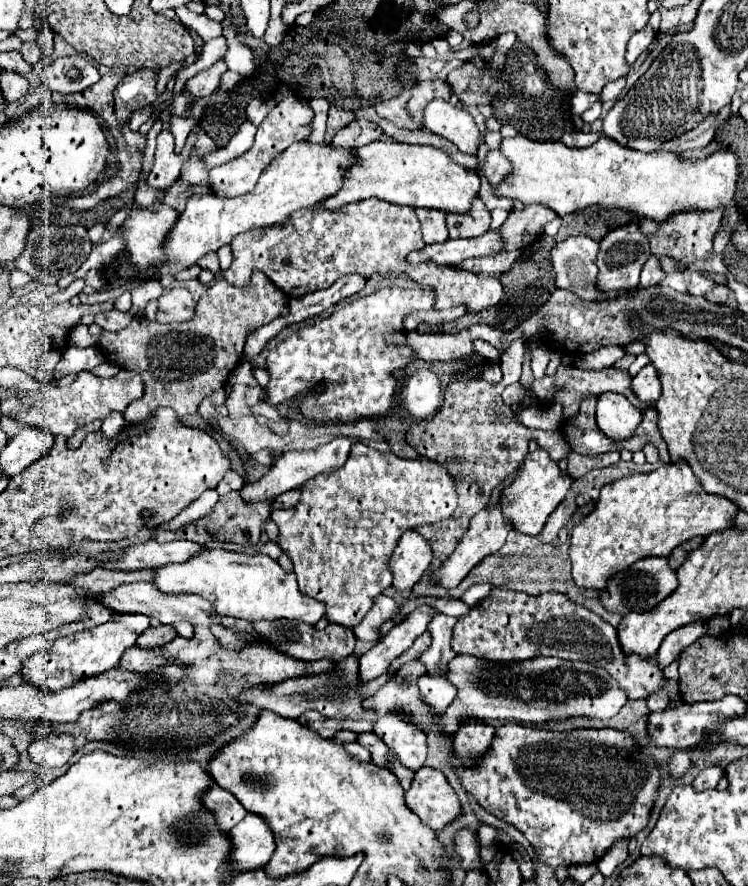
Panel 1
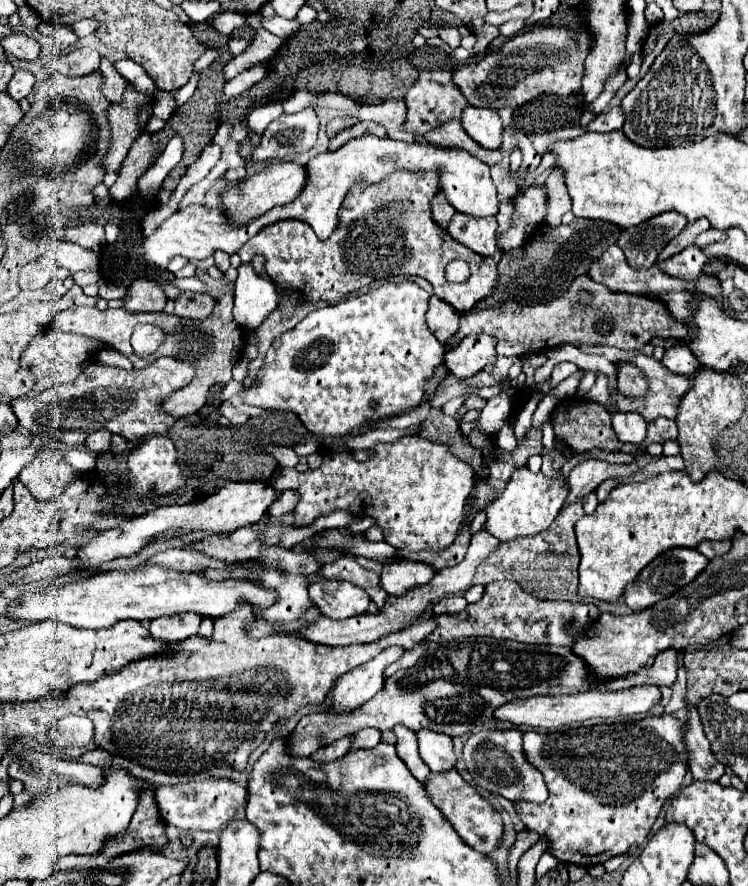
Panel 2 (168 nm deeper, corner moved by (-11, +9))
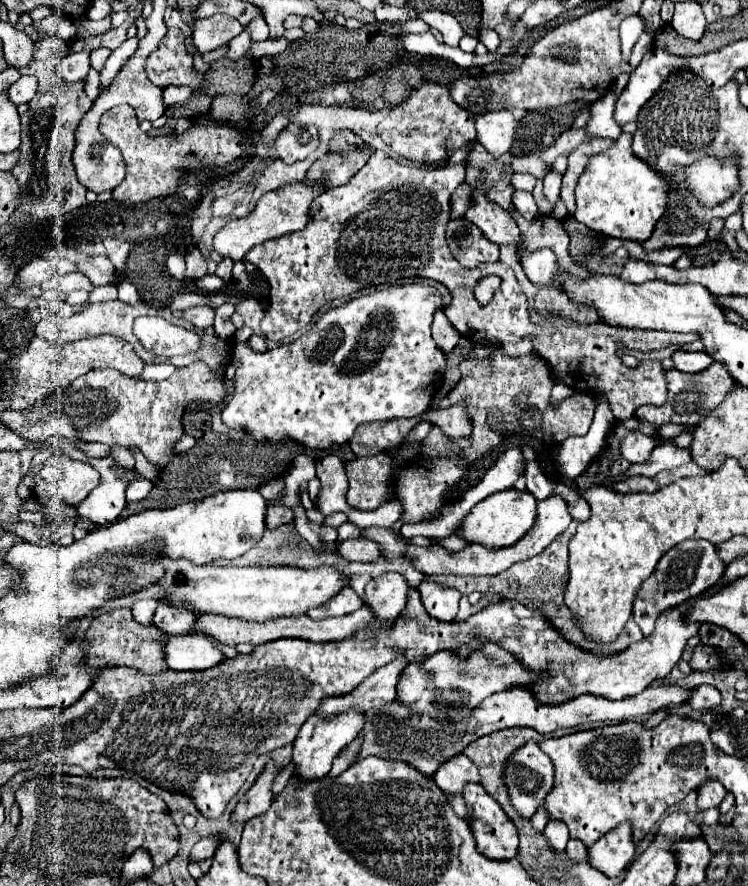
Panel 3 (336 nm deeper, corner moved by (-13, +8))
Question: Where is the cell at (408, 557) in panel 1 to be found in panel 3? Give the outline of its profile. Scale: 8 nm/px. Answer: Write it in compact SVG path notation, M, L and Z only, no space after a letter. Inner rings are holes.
M387 572L369 580L369 584L365 586L365 604L375 608L375 612L379 612L379 618L393 620L407 606L407 592L409 584L405 576Z

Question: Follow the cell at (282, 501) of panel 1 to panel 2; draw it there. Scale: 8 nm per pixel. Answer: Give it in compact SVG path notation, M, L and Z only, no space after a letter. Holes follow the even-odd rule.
M283 491L283 493L273 501L273 505L269 507L269 515L279 519L279 517L291 513L291 511L295 509L297 501L299 501L299 493L297 493L297 491Z

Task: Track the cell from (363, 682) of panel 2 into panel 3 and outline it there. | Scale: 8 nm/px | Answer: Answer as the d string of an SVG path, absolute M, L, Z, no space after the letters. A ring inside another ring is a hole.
M349 708L347 712L341 712L333 718L321 718L311 714L293 742L291 760L297 764L297 776L303 780L315 780L327 776L333 758L363 730L363 726L365 726L365 712L359 708Z

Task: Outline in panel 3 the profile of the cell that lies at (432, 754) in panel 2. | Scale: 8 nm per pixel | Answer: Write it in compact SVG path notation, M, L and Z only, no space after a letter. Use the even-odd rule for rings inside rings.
M457 754L439 766L433 780L443 792L449 794L449 792L461 792L463 784L467 782L479 782L481 776L475 764L465 754Z

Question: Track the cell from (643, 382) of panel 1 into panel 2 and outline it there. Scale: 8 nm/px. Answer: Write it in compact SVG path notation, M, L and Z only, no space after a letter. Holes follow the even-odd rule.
M677 345L677 347L665 349L665 355L663 355L661 363L669 371L679 373L679 375L691 375L699 369L699 361L697 361L697 357L693 357L693 353L687 345Z

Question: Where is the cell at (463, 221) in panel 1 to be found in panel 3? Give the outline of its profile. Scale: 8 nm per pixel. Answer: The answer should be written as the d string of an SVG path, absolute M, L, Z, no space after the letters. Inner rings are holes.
M465 218L447 224L447 244L455 260L465 268L475 268L481 262L497 262L499 246L483 236L475 224Z

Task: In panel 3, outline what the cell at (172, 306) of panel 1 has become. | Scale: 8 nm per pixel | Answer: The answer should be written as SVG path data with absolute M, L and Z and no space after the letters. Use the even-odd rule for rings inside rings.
M193 306L183 312L183 320L193 324L195 328L213 326L213 318L215 318L215 310L211 306Z

